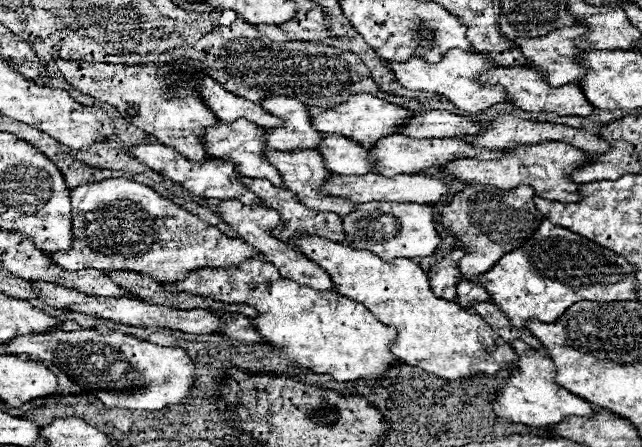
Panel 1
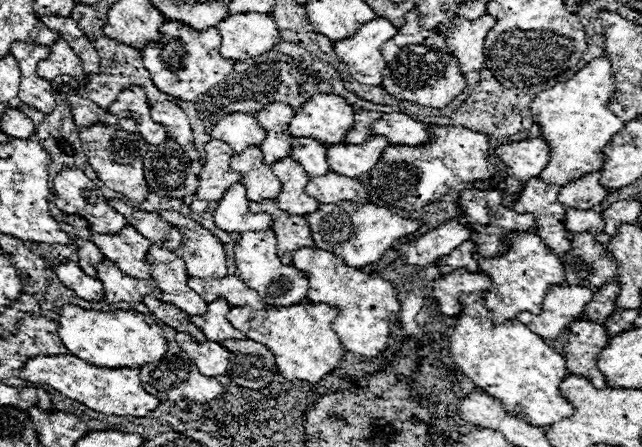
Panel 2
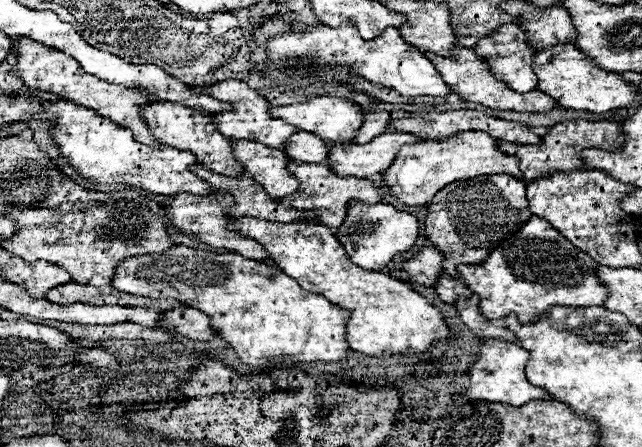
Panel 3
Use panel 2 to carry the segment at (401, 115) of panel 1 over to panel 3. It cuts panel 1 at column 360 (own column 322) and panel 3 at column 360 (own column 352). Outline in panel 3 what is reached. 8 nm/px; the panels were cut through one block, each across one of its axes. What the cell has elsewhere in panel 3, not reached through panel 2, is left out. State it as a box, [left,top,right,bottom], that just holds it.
[270,96,364,142]

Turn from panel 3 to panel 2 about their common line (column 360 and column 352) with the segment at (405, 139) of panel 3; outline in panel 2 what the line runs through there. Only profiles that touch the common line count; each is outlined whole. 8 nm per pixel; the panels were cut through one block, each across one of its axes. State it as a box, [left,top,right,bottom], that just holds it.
[328,136,388,178]

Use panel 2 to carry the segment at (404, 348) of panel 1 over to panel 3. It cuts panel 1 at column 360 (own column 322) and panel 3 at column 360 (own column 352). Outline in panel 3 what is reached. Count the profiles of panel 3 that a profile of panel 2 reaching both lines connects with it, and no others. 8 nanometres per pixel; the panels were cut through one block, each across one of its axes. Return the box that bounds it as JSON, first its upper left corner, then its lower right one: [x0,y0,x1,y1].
[228,218,450,356]

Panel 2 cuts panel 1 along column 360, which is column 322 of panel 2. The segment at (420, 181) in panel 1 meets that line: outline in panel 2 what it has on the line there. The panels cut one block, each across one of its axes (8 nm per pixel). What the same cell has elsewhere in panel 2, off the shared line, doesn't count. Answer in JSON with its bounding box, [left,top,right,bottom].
[304,172,368,204]

